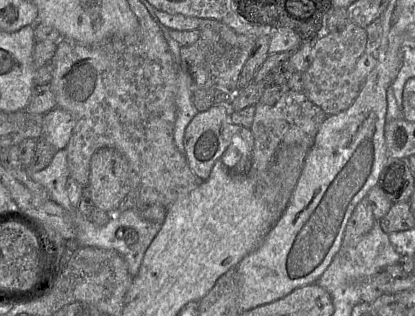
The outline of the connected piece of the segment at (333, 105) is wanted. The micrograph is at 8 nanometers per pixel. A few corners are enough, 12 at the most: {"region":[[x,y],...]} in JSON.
{"region":[[350,21],[315,39],[302,92],[326,115],[347,110],[368,50]]}

